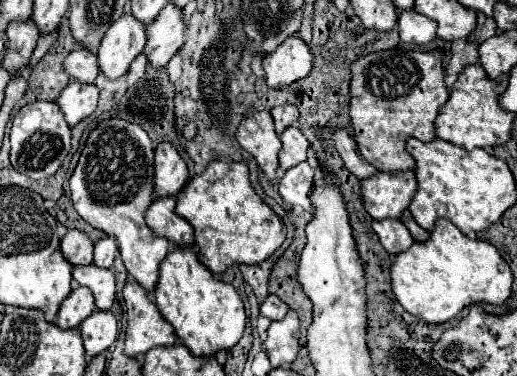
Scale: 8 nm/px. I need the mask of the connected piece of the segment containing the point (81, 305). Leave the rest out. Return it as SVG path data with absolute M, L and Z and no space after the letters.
M79 285L61 303L55 323L61 329L73 329L73 327L79 327L79 323L83 323L83 319L89 317L93 311L95 311L93 293L89 289L85 289L85 287Z

